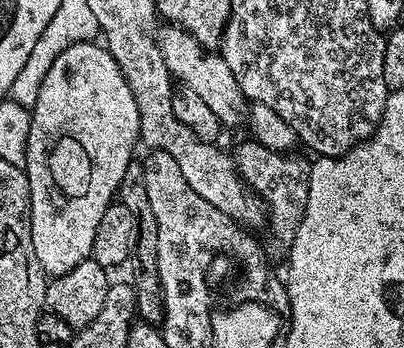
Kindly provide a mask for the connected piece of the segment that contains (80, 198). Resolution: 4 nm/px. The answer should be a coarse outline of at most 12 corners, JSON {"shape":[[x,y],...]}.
{"shape":[[105,45],[64,48],[30,110],[32,248],[90,257],[135,157]]}

